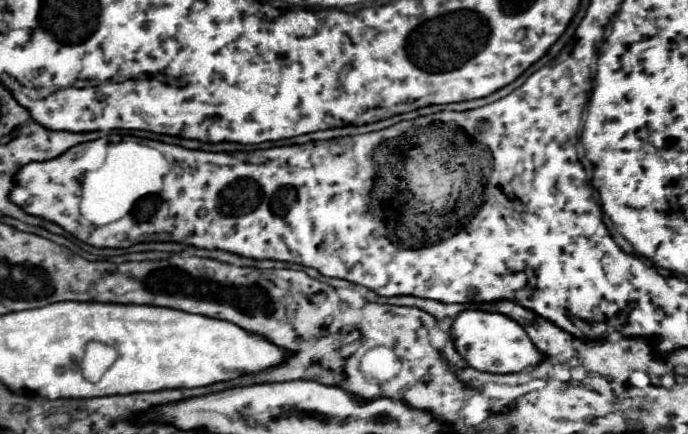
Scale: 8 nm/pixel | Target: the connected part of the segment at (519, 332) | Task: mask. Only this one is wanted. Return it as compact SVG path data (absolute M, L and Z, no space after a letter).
M463 310L451 324L451 338L461 358L471 368L477 368L481 372L496 374L519 372L528 366L539 364L544 358L529 340L527 332L515 320L499 312Z

